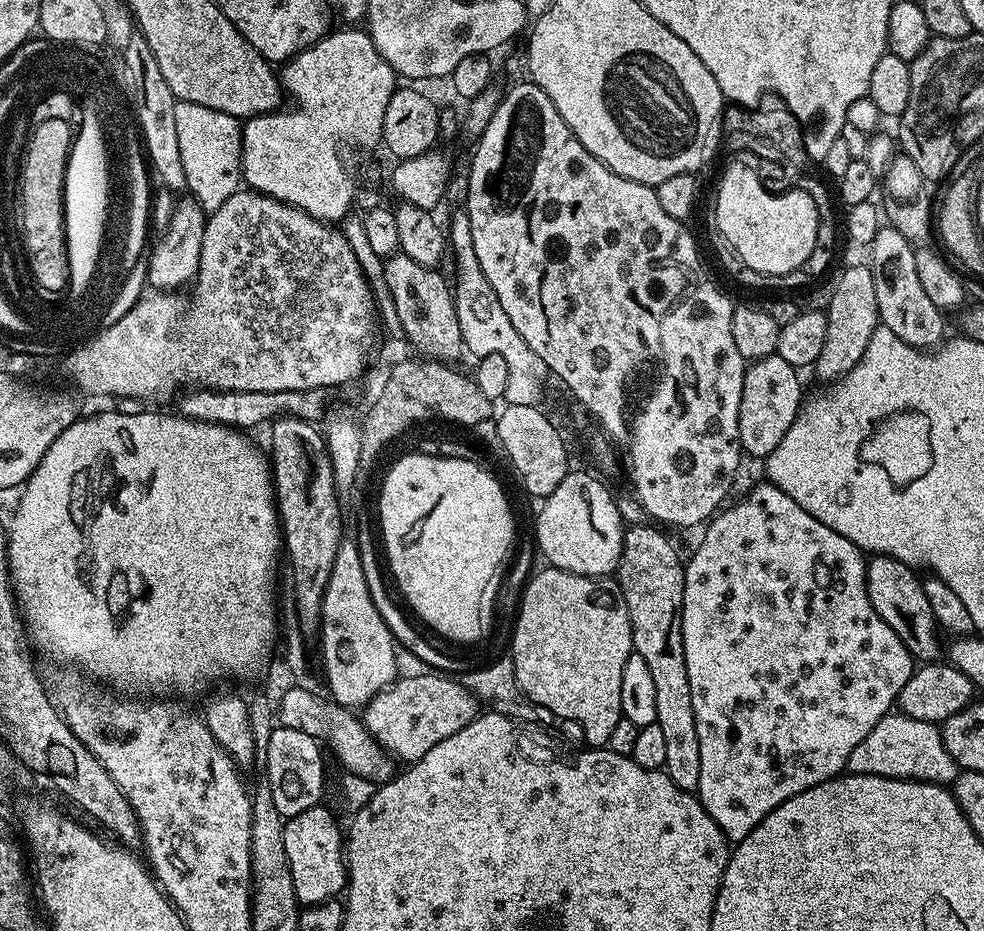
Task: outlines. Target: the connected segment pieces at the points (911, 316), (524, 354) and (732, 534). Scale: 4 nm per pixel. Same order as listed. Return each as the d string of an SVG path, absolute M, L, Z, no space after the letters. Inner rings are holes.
M882 226L874 234L874 242L867 245L866 257L874 274L874 294L878 297L878 314L883 327L894 330L902 342L921 350L932 350L945 339L945 313L930 302L922 282L918 279L918 266L914 263L916 248L898 230Z
M460 208L453 214L450 226L448 225L448 246L455 262L452 273L453 300L465 351L474 356L500 353L508 369L508 382L502 397L503 401L507 405L539 405L544 382L546 378L548 379L548 368L542 358L539 358L538 354L526 344L526 340L518 334L518 330L507 317L498 294L482 273L482 266L478 263L474 249L473 235L470 232L467 209Z
M767 482L754 485L737 504L731 504L707 521L696 553L687 557L684 566L682 646L686 654L686 678L690 678L690 702L694 702L698 750L702 757L698 799L706 814L710 814L710 818L714 818L716 825L724 831L724 837L729 842L739 842L760 825L762 818L782 806L782 802L794 798L794 794L802 794L802 790L810 790L810 786L833 780L847 769L854 748L870 734L883 716L893 711L899 701L902 686L906 686L912 677L914 657L906 650L902 638L898 638L898 634L894 634L894 630L890 630L890 626L886 626L874 610L866 588L866 556L854 542L818 522L814 514L806 514L806 510L802 510L790 494L782 494L778 486Z

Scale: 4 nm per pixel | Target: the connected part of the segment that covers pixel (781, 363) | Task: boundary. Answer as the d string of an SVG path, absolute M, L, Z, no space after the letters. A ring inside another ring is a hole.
M767 356L751 361L745 367L742 382L742 404L738 406L738 434L740 446L745 453L766 458L782 442L782 434L790 428L794 418L800 413L801 373L786 358Z

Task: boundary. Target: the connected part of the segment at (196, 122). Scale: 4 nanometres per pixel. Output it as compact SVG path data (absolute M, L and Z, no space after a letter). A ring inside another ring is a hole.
M182 100L174 106L174 131L178 134L182 170L186 170L187 191L205 214L211 214L218 210L218 206L222 206L222 202L226 202L226 198L234 195L242 184L241 121L230 114Z

